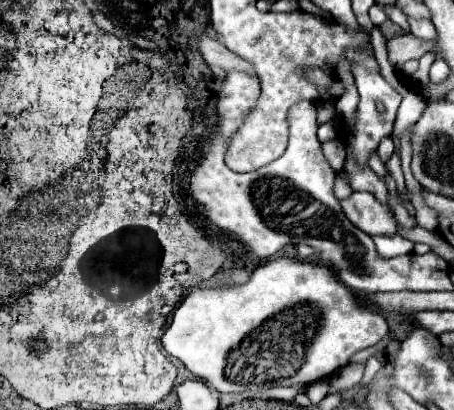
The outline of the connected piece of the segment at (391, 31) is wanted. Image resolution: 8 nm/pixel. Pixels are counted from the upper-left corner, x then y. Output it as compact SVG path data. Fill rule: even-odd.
M385 20L385 22L379 26L379 30L381 30L381 34L383 34L387 40L389 40L389 38L395 38L395 36L399 36L399 34L405 34L401 26L397 26L397 24L389 22L389 20Z

